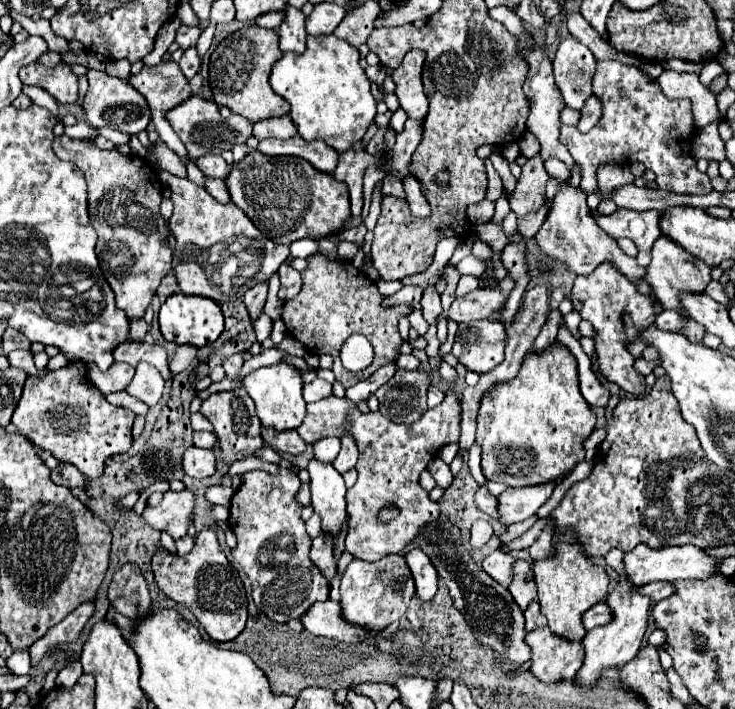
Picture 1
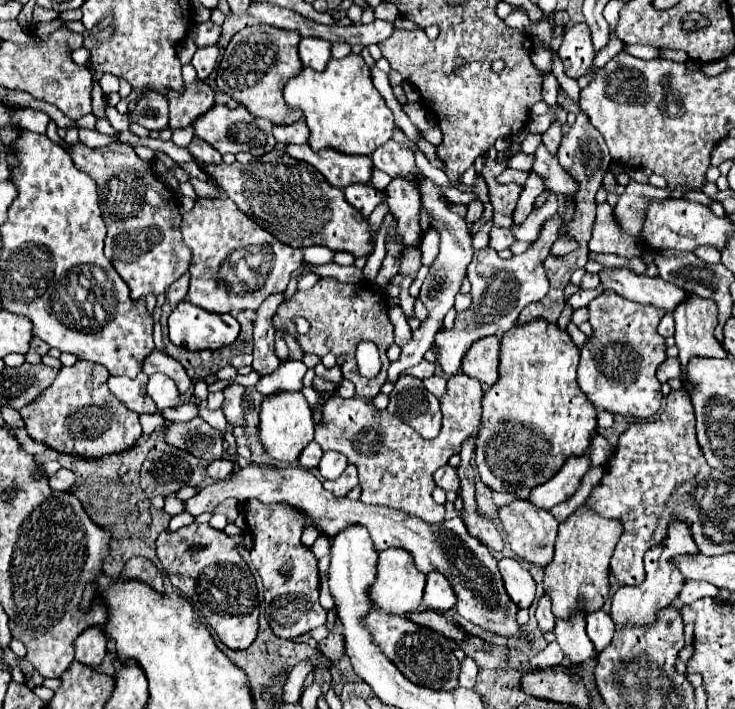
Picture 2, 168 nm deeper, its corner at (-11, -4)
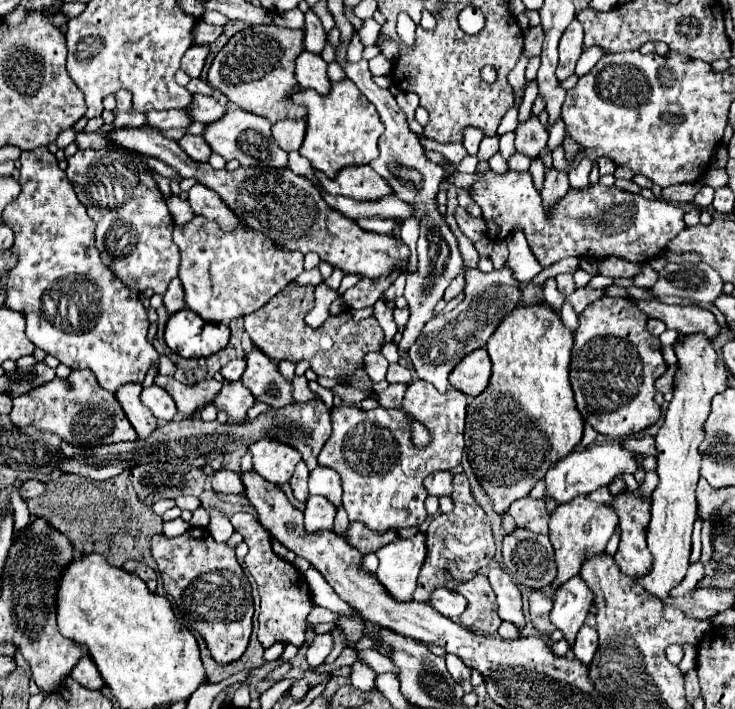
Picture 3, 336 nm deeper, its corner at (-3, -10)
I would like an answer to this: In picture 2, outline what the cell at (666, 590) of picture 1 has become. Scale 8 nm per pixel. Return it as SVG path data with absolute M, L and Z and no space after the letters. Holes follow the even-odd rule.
M686 580L684 586L682 586L682 592L678 594L678 598L684 602L684 604L692 604L694 600L698 598L704 598L704 596L716 596L718 594L718 588L708 584L708 582L696 582L696 580Z

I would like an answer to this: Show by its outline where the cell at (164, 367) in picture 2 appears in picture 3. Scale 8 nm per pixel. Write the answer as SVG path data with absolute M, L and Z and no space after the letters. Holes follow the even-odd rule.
M162 374L156 376L154 384L162 386L174 398L180 418L192 418L194 412L212 404L216 394L222 388L222 382L216 382L216 380L204 380L204 382L186 386L182 382L174 380L172 376L162 376Z

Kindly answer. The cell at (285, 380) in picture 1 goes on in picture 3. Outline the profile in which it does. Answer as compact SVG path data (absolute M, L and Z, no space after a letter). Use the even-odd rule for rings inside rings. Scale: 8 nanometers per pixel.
M258 440L250 446L254 456L254 470L268 482L282 486L292 478L296 464L300 462L300 454L292 446L284 446L276 440Z

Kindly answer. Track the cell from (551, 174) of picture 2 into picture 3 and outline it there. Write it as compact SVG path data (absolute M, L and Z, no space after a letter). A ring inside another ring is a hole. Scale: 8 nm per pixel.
M530 116L526 122L518 124L514 132L516 132L516 150L530 158L536 158L548 142L548 130L540 124L538 116Z

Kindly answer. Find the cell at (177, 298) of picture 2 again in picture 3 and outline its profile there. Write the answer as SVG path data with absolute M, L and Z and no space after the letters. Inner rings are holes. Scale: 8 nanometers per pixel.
M174 278L164 294L164 304L166 304L166 310L168 314L176 314L178 310L186 308L186 302L184 302L184 290L182 290L182 282L180 278Z

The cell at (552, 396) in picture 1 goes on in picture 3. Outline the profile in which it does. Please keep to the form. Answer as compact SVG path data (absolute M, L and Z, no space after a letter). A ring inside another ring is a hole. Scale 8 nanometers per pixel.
M548 302L516 306L488 338L486 350L492 360L492 376L488 388L480 396L468 400L464 438L468 462L476 472L480 484L484 484L488 496L492 496L494 512L500 516L508 512L514 500L528 496L534 484L544 478L546 470L560 458L568 456L582 440L584 418L576 408L574 394L568 382L572 342L574 332L564 326L560 314L554 312Z

